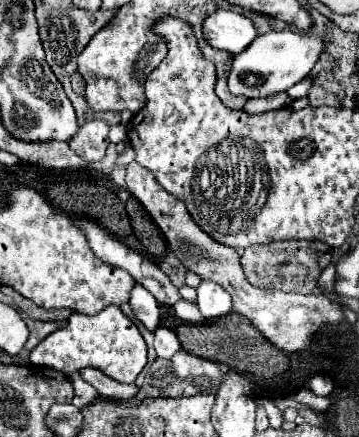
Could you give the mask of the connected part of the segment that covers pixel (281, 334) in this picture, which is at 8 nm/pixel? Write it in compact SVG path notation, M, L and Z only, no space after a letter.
M137 162L127 164L127 190L145 206L145 210L151 214L155 224L161 228L167 248L179 258L179 262L201 276L201 280L211 280L219 286L223 286L233 300L233 312L245 316L251 320L251 324L279 350L283 352L301 352L307 350L313 344L313 336L323 328L331 324L339 324L343 320L343 312L337 304L333 304L325 294L287 294L277 290L261 290L247 282L243 268L239 264L237 250L231 250L229 246L223 246L215 242L209 234L205 234L187 214L187 208L181 200L171 196L163 186L155 182L155 176L139 166Z

